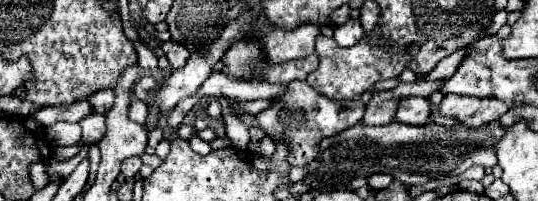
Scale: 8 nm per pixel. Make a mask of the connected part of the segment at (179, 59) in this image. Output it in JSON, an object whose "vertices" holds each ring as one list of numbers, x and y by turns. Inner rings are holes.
{"vertices":[[173,40,169,42,161,42,161,50,165,52,167,60,171,62,171,68,181,68,187,62,189,50,183,44,175,44]]}

